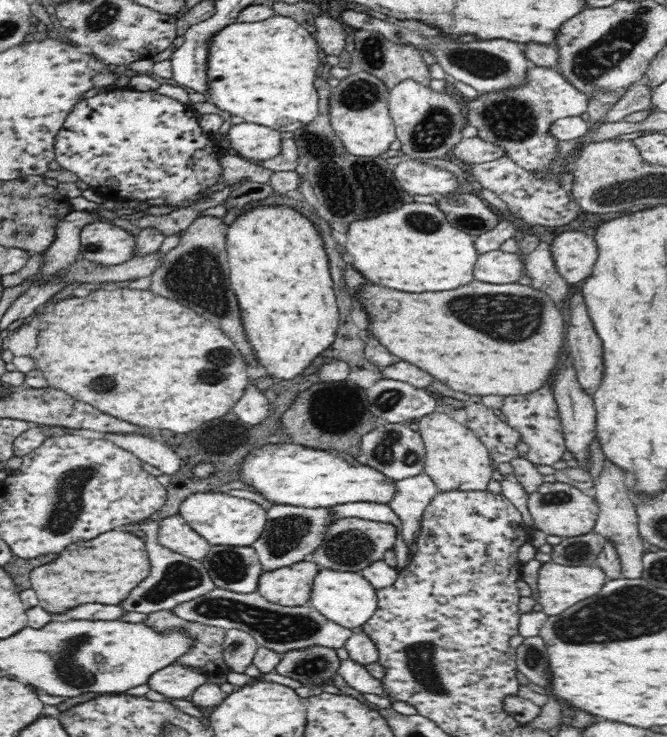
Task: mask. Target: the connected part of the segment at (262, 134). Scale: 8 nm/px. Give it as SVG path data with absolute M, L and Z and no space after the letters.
M254 123L233 125L227 134L232 150L257 162L279 155L284 144L277 130Z

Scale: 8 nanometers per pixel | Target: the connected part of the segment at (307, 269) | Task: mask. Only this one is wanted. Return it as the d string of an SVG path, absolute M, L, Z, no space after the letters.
M262 205L246 211L229 227L225 236L229 281L240 304L240 319L246 341L252 347L252 355L273 380L295 379L317 356L332 346L339 328L339 306L320 234L306 216L292 208Z

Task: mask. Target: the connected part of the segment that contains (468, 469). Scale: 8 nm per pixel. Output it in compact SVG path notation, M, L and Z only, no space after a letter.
M443 409L423 416L416 423L426 449L423 473L434 481L439 492L487 489L494 464L488 449L470 429L454 421Z

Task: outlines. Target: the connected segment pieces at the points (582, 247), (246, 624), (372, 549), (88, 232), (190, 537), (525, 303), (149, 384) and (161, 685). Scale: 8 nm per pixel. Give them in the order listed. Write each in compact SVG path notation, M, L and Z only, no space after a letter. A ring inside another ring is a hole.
M566 232L551 242L556 269L568 284L586 280L598 260L598 245L593 236L582 232Z
M218 587L210 590L210 592L206 592L206 594L202 594L202 596L198 596L198 598L192 598L188 602L178 604L178 606L174 606L174 608L168 611L178 617L182 617L182 619L186 619L186 621L204 623L204 625L224 630L236 629L244 631L254 637L259 647L268 648L278 654L284 654L291 650L301 651L310 647L326 647L337 650L344 647L345 642L353 635L352 629L344 628L329 621L314 607L308 605L285 607L267 602L260 593L240 594Z
M339 518L331 524L323 543L312 553L312 558L321 569L360 573L373 562L382 561L388 552L394 550L396 538L398 538L398 528L389 522Z
M104 220L84 226L81 232L81 257L104 265L118 265L136 258L133 234Z
M180 514L167 516L158 522L157 539L162 546L198 561L208 554L211 547Z
M474 279L472 282L459 286L458 290L443 290L440 292L422 292L420 293L409 293L402 292L400 290L388 290L388 288L382 288L382 286L376 286L372 282L367 282L361 288L361 295L359 296L361 304L369 318L372 319L370 322L370 333L374 336L378 336L379 341L397 358L402 361L409 362L410 364L416 364L418 368L422 368L424 372L432 374L436 380L444 382L446 386L469 394L470 396L514 396L514 395L525 395L539 388L542 388L546 383L552 380L556 372L556 365L558 364L558 358L560 358L561 350L565 346L565 332L564 318L562 316L561 307L558 306L555 301L552 300L546 293L541 290L532 288L531 285L521 285L520 283L506 283L506 284L492 284L487 282L480 282Z
M119 288L112 291L106 291L98 289L92 291L88 296L84 298L67 298L57 302L52 312L43 314L39 317L39 321L36 326L39 328L38 344L36 348L30 352L29 356L34 359L36 363L36 369L41 371L43 378L45 378L50 387L67 392L72 398L76 396L76 392L80 390L83 403L88 403L100 410L100 412L106 413L110 416L116 417L120 420L138 425L139 427L154 430L171 430L178 434L184 434L184 432L190 432L196 430L204 422L210 422L228 414L230 408L234 406L243 396L244 387L247 384L248 375L246 373L247 361L245 356L238 352L238 348L232 344L232 340L228 336L222 334L222 330L218 330L218 326L214 326L212 322L204 320L202 316L198 316L196 312L192 312L190 308L182 306L180 302L174 302L170 298L162 298L162 296L156 296L152 294L150 290ZM92 382L102 382L102 390L104 392L98 392L98 402L96 402L96 396L92 396Z
M183 664L166 666L156 674L152 674L148 680L150 688L168 696L167 700L170 698L189 700L200 686L208 684L208 682L209 675L206 674L206 671Z

